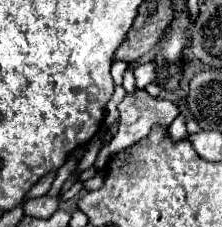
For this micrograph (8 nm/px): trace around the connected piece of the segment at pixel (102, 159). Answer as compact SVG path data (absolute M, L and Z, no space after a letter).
M135 88L133 94L127 94L119 104L119 132L113 140L101 148L95 160L95 170L103 170L107 166L109 156L125 150L145 138L153 124L171 124L179 114L177 106L171 100L161 100L149 96L143 88Z

